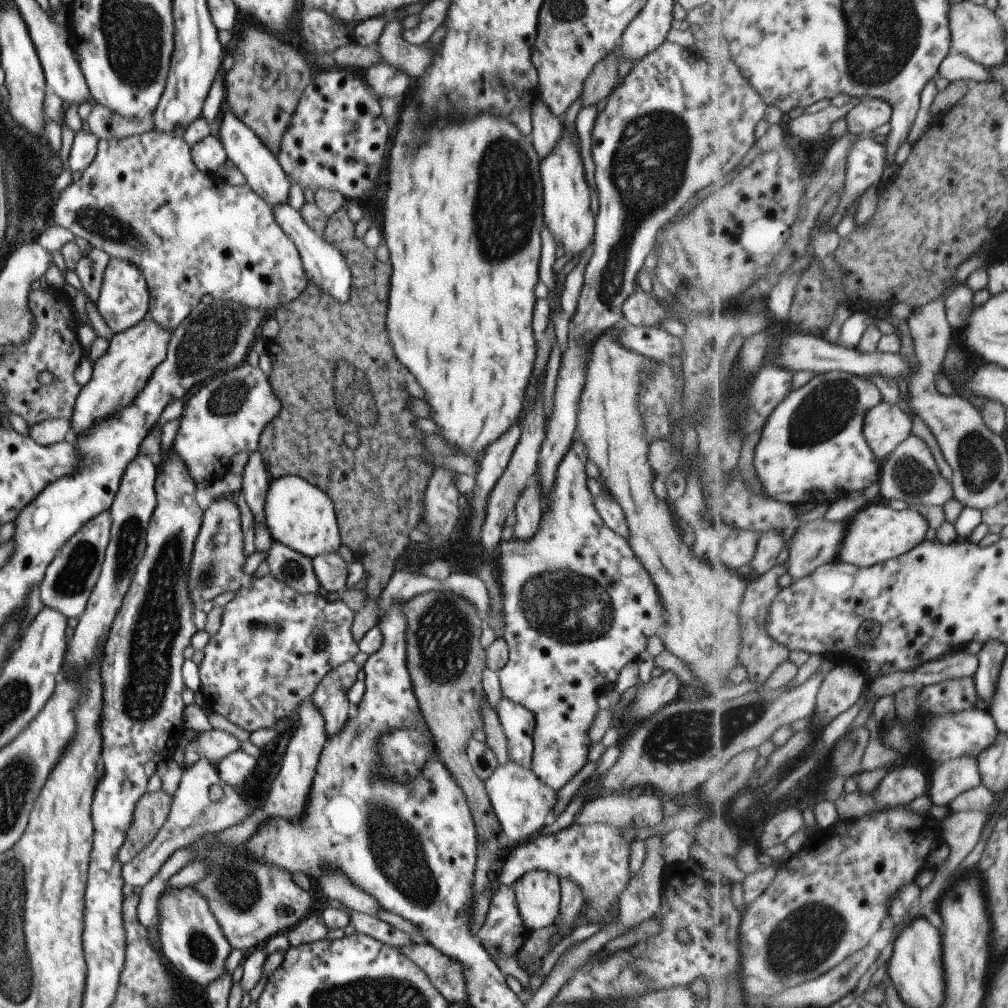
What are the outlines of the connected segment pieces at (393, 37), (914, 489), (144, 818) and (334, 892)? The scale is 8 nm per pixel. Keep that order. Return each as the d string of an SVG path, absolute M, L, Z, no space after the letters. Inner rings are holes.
M388 22L386 32L376 44L379 62L408 74L410 78L418 78L434 56L434 50L426 46L412 46L404 42L400 22Z
M912 435L894 451L894 454L882 465L880 499L885 501L903 500L909 506L944 506L950 500L956 500L953 480L942 476L940 466L930 450L930 446L919 436Z
M160 789L156 792L146 791L144 796L138 800L132 826L128 828L126 840L118 852L118 860L122 865L132 862L136 854L144 850L156 838L170 814L172 797Z
M326 870L322 874L322 878L318 880L318 886L320 886L324 898L338 900L356 912L364 912L364 914L376 917L376 914L383 910L380 902L372 894L368 894L360 886L348 882L346 876L342 876L340 872Z

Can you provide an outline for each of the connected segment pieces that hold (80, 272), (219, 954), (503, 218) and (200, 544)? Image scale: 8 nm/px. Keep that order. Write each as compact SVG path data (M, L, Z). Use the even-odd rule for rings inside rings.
M92 249L88 254L81 256L73 271L81 281L83 292L93 303L100 296L102 279L109 259L109 256L103 250Z
M192 885L166 890L158 898L158 950L176 976L182 976L199 989L206 989L224 976L226 958L233 949L216 922L206 898Z
M406 108L402 112L402 122L398 126L398 134L394 138L394 146L390 152L389 183L384 196L384 216L382 216L383 241L388 246L392 260L392 280L390 280L390 298L388 298L388 340L396 352L396 358L410 370L420 388L424 390L424 398L430 408L430 418L438 424L442 436L458 448L464 456L480 456L484 450L496 442L514 422L518 422L524 400L528 380L532 376L534 360L536 360L536 342L532 332L532 310L534 310L534 286L538 282L538 260L540 260L540 230L542 230L542 184L538 178L540 158L534 154L530 138L524 138L510 122L502 118L494 118L490 114L482 114L466 124L458 122L438 122L430 130L420 130L414 118L414 112Z
M222 496L213 499L203 512L202 524L188 570L188 594L196 609L223 592L234 592L240 588L245 576L243 566L247 558L244 556L244 537L241 514L235 501Z

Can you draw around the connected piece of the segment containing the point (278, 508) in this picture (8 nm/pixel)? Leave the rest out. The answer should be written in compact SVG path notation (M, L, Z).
M282 476L280 480L271 481L264 498L264 516L275 541L310 559L318 554L337 552L343 544L330 496L300 476Z

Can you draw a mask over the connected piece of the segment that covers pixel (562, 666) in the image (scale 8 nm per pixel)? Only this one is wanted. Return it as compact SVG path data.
M578 438L570 446L568 454L564 456L564 460L562 460L562 464L560 464L560 468L556 472L554 488L552 488L550 496L543 500L543 512L538 532L528 540L518 540L518 538L511 538L508 541L500 540L498 550L496 550L498 568L500 568L498 576L500 576L500 586L502 586L502 612L504 612L504 624L506 624L506 634L504 634L503 639L506 641L509 650L508 661L497 671L497 675L503 697L508 698L510 702L514 702L518 706L522 706L522 708L526 708L526 710L530 710L534 715L535 727L533 730L531 769L554 792L558 792L560 788L565 786L588 762L588 750L592 746L588 728L592 726L592 722L594 722L594 718L596 718L596 714L600 710L596 700L605 692L614 688L622 668L630 662L635 662L638 656L646 650L648 638L658 635L658 630L666 624L664 606L660 604L660 598L658 598L658 592L656 592L656 586L654 586L650 574L646 572L646 568L642 566L642 562L634 554L629 542L626 542L627 539L608 528L602 522L602 518L600 518L600 514L598 514L598 510L594 506L594 498L586 488L586 480L588 480L588 476L586 476L586 460L588 460L586 448L584 448L582 440Z

